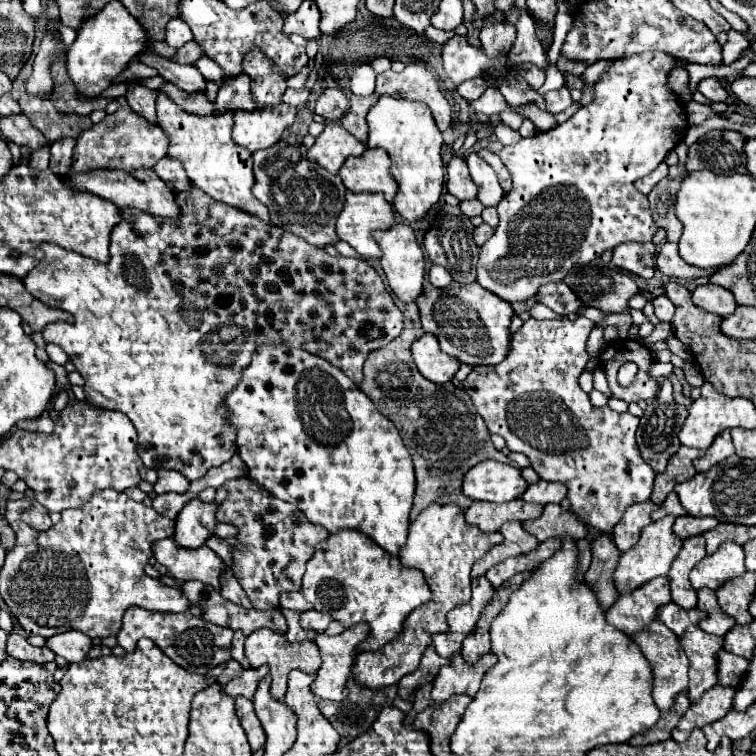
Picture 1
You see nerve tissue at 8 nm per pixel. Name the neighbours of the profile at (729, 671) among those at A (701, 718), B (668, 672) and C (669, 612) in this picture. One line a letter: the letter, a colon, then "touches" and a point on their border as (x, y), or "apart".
A: touches (726, 685)
B: apart
C: apart

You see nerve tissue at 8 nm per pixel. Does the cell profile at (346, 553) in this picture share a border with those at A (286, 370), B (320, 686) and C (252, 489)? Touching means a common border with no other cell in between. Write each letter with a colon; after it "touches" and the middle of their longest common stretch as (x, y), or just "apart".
A: touches (369, 537)
B: touches (365, 638)
C: touches (309, 559)

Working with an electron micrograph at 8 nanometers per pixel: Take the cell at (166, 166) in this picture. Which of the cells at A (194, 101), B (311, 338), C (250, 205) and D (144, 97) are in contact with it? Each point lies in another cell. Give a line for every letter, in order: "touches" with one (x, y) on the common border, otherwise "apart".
A: apart
B: touches (184, 192)
C: touches (182, 166)
D: apart

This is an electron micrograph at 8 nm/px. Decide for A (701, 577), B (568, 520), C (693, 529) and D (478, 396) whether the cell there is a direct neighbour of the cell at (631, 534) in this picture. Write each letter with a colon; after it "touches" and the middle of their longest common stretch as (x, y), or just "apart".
A: apart
B: apart
C: apart
D: touches (625, 510)

